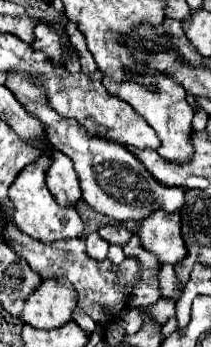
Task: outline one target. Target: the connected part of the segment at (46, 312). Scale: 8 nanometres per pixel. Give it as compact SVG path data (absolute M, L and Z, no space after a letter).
M45 279L41 283L39 289L35 289L27 303L25 303L25 309L21 313L21 319L37 329L55 329L55 327L61 327L69 321L73 321L73 311L77 307L77 291L75 287L69 283L69 281L61 281L61 279Z

